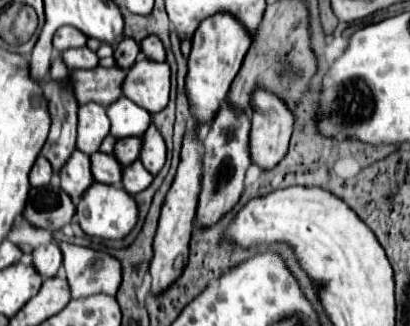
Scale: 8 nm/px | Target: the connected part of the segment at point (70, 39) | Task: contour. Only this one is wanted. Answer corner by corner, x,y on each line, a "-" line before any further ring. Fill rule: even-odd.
60,26
58,32
52,38
54,48
58,52
64,52
68,48
76,48
76,46
84,46
86,44
86,36
80,34
80,30
72,28
72,26

